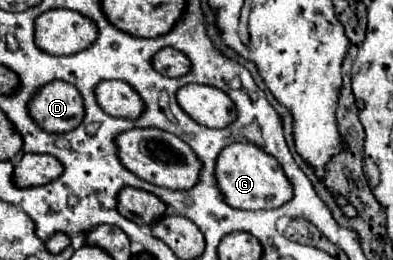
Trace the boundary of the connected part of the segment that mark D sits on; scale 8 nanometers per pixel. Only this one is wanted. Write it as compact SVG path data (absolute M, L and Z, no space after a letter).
M49 82L29 102L29 114L45 130L53 134L77 128L85 118L83 98L69 82Z

